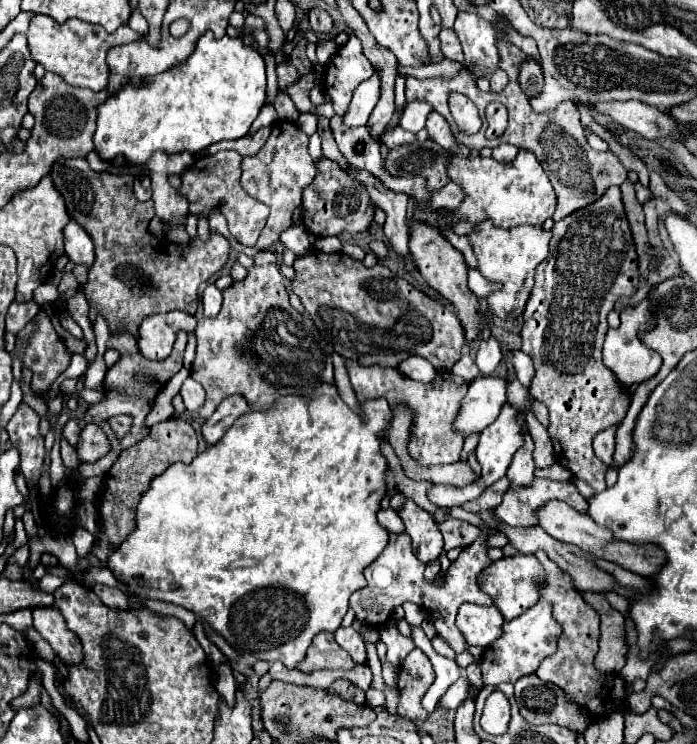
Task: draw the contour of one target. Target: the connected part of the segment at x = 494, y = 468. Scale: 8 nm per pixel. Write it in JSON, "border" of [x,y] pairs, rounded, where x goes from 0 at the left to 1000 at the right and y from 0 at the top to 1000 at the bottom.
{"border":[[[727,540],[722,543],[716,562],[690,581],[681,610],[690,624],[693,648],[687,648],[684,656],[704,653],[722,642],[736,610],[750,599],[750,567],[745,565],[745,556],[750,554]]]}

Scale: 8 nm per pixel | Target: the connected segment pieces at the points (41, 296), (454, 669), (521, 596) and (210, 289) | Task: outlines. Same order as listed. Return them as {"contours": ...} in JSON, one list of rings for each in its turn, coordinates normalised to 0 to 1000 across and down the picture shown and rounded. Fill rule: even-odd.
{"contours":[[[[65,379],[65,382],[59,382],[59,384],[50,390],[50,398],[47,398],[47,401],[53,403],[53,409],[56,409],[56,411],[62,411],[65,406],[79,406],[79,403],[85,401],[82,384],[79,384],[79,382]]],[[[633,882],[633,892],[624,895],[624,917],[621,922],[613,927],[613,933],[607,935],[607,952],[613,957],[621,957],[624,954],[624,946],[630,944],[630,938],[641,930],[641,925],[661,909],[661,898],[656,895],[653,887],[644,887],[644,884],[636,884]]],[[[733,747],[733,750],[719,750],[713,755],[707,755],[702,763],[693,766],[693,782],[690,790],[707,804],[707,812],[719,820],[725,833],[736,833],[745,825],[750,825],[753,820],[759,820],[776,801],[773,801],[773,788],[782,785],[782,772],[779,772],[779,761],[773,758],[773,753],[768,747]]],[[[300,382],[291,392],[291,419],[294,419],[294,425],[300,425],[300,427],[311,425],[314,417],[317,417],[317,406],[320,406],[317,390],[308,382]]]]}

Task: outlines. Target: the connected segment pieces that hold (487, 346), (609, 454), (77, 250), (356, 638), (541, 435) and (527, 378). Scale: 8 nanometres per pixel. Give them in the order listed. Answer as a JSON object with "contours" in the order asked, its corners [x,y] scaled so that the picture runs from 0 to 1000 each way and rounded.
{"contours":[[[[702,452],[699,457],[690,457],[687,462],[687,470],[684,470],[684,481],[681,481],[681,489],[687,492],[687,497],[702,505],[710,500],[713,489],[719,487],[722,481],[722,473],[719,473],[719,457],[713,452]]],[[[882,573],[879,575],[871,575],[865,581],[859,581],[854,589],[851,589],[851,605],[854,605],[854,613],[859,618],[865,618],[868,624],[877,624],[879,621],[879,608],[882,608]]],[[[99,298],[93,304],[93,341],[99,344],[99,349],[105,349],[108,355],[125,355],[131,358],[136,349],[136,331],[131,325],[131,317],[110,301],[110,298]]],[[[484,844],[481,847],[481,863],[501,876],[501,882],[506,884],[509,892],[527,892],[527,874],[524,874],[524,863],[518,858],[518,852],[512,847],[501,844]]],[[[765,554],[756,556],[756,570],[759,570],[759,578],[762,578],[762,589],[768,594],[768,605],[765,605],[768,626],[770,629],[791,626],[796,621],[796,616],[793,616],[793,599],[791,599],[785,578],[776,573],[776,567],[768,562]]],[[[747,470],[736,472],[735,488],[740,500],[742,509],[753,520],[759,520],[768,501],[762,481]]]]}

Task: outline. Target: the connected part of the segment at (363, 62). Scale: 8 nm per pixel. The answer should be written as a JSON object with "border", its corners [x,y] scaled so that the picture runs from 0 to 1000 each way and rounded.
{"border":[[[504,48],[495,62],[489,62],[481,75],[472,81],[469,91],[469,105],[466,105],[466,124],[478,132],[478,145],[484,156],[492,156],[506,121],[516,112],[527,108],[535,101],[537,90],[524,78],[518,56],[512,48]]]}

